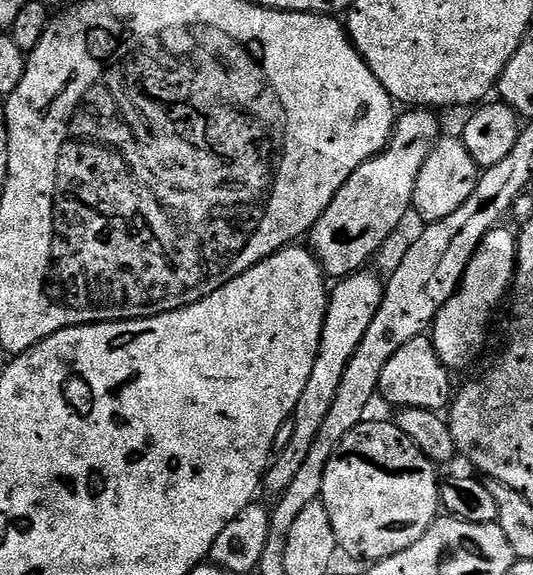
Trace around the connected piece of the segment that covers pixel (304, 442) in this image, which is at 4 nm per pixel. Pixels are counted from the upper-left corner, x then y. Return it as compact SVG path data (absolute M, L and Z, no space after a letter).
M357 272L349 278L339 279L331 287L328 300L328 312L322 330L322 340L318 344L318 356L314 360L314 369L310 372L310 380L306 380L306 388L302 388L302 400L298 400L296 411L290 421L294 424L294 437L290 444L275 455L274 461L264 471L262 483L263 493L279 496L290 488L294 476L306 461L314 440L318 440L318 428L326 420L330 408L334 408L334 396L338 396L338 384L342 384L342 376L346 372L346 364L350 364L350 356L362 344L362 336L366 336L366 328L370 328L370 320L374 320L374 312L382 304L384 282L376 279L369 272Z

